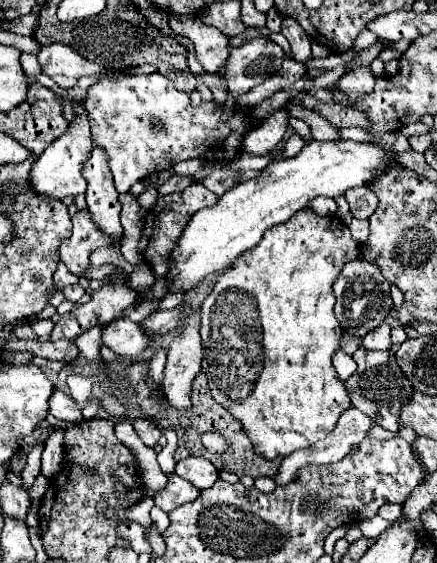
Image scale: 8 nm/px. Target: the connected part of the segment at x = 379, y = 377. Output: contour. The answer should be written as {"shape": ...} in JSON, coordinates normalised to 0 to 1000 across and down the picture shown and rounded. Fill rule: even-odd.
{"shape":[[[819,618],[805,629],[805,636],[819,647],[819,657],[787,679],[805,721],[819,725],[824,732],[833,732],[838,739],[847,739],[874,760],[883,760],[892,767],[911,767],[915,764],[915,721],[924,721],[924,714],[934,714],[934,707],[943,707],[943,700],[952,693],[943,689],[934,671],[924,671],[924,661],[915,657],[915,650],[906,643],[902,625]]]}

